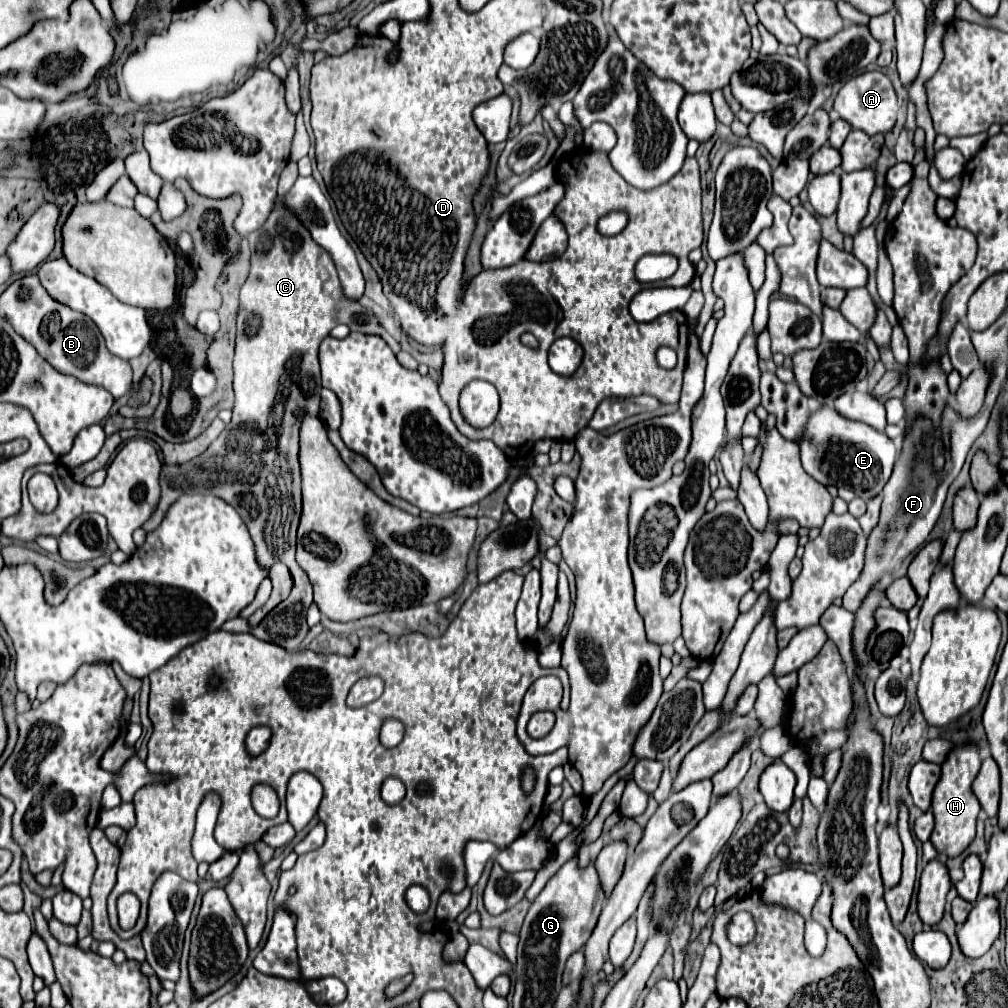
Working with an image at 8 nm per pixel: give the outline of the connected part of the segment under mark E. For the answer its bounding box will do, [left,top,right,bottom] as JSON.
[798,405,898,499]

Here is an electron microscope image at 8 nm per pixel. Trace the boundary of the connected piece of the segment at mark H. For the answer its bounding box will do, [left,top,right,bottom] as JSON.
[930,743,980,857]

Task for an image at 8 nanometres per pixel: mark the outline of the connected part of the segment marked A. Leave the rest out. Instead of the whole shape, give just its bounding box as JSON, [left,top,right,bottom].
[834,71,898,135]

